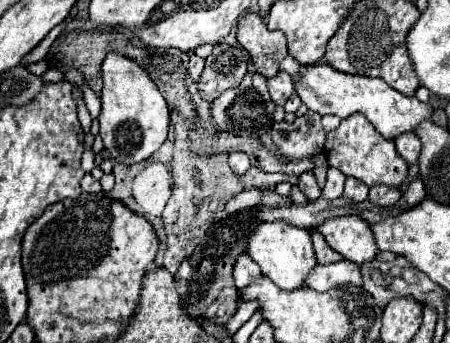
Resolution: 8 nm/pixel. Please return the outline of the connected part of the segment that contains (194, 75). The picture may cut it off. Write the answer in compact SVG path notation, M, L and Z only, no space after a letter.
M191 55L187 73L189 73L189 77L191 77L193 81L199 79L199 75L201 75L201 71L203 71L203 65L205 65L205 59L201 59L201 57L197 57L197 55Z

